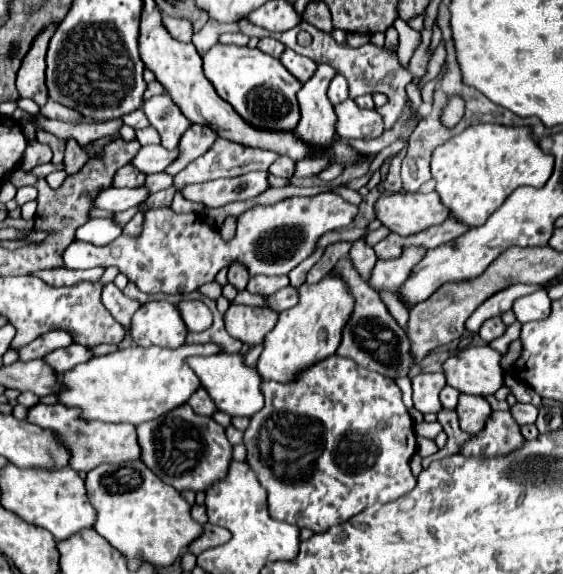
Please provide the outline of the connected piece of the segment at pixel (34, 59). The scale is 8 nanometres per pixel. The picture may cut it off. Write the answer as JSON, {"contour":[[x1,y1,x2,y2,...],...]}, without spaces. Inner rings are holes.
{"contour":[[51,22,47,24,41,34,33,40,27,56,21,62,21,68,17,72,17,90,21,98,31,98,39,106,45,106,47,102,47,86,45,86,45,54,47,54,47,44,49,38,53,36,57,24]]}

